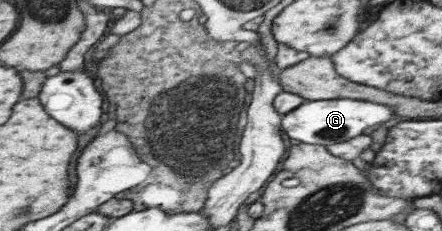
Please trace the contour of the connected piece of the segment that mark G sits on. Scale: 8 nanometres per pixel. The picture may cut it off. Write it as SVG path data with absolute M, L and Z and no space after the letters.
M334 99L334 100L305 100L289 113L282 115L282 130L290 138L297 139L301 143L319 144L327 147L334 143L343 143L363 134L367 127L385 123L387 119L395 117L395 109L386 105L375 105L365 100Z

